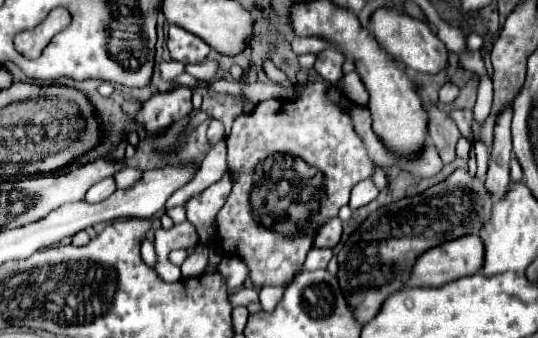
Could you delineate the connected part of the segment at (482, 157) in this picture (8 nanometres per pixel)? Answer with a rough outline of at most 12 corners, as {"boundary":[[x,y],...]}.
{"boundary":[[474,144],[478,172],[482,178],[488,170],[488,152],[482,144]]}

